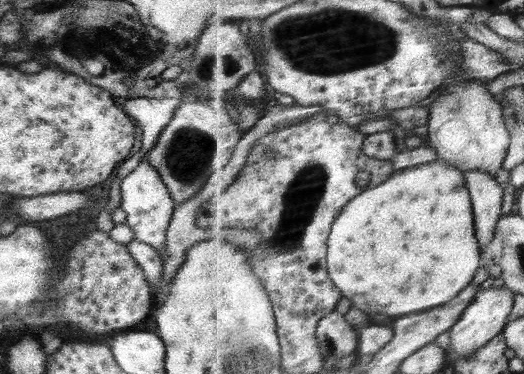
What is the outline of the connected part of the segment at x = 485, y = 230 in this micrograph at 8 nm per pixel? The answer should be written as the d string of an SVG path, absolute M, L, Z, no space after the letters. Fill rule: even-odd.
M466 171L473 205L477 215L477 233L482 249L496 239L498 223L504 216L504 187L496 181L490 171Z

